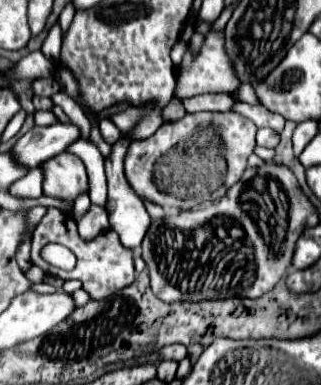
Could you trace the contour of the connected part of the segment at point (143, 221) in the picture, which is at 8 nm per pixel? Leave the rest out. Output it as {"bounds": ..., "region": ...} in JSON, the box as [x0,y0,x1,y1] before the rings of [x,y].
{"bounds":[105,137,151,249],"region":[[[119,137],[119,141],[115,141],[111,145],[111,153],[109,157],[105,157],[105,175],[107,175],[107,187],[109,187],[109,199],[107,199],[107,215],[109,215],[109,223],[111,229],[119,235],[121,243],[129,249],[137,249],[151,225],[151,217],[143,205],[143,201],[131,191],[131,187],[127,185],[125,173],[123,173],[123,157],[129,149],[131,141],[129,137]]]}

